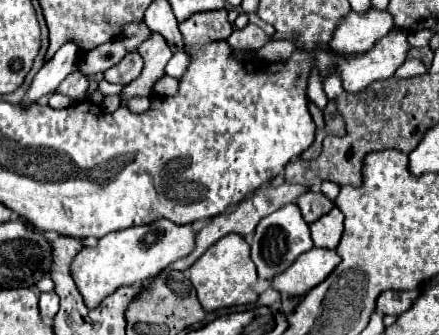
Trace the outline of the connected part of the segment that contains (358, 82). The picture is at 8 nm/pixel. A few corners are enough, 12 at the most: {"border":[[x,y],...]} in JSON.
{"border":[[391,29],[365,57],[315,55],[321,77],[339,65],[343,89],[359,93],[389,79],[407,59],[405,29]]}

